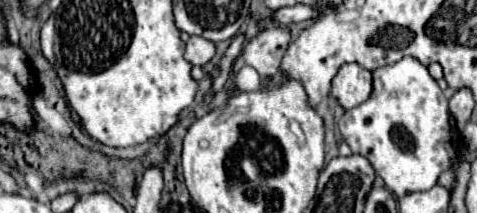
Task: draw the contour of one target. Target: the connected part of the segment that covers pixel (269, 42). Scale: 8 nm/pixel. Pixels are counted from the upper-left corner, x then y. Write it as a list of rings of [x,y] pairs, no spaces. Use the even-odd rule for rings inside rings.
[[[274,25],[268,29],[262,29],[254,39],[250,39],[242,53],[236,57],[232,71],[234,75],[244,67],[254,67],[262,79],[274,77],[280,71],[280,61],[286,51],[286,45],[292,41],[290,29],[284,25]]]

